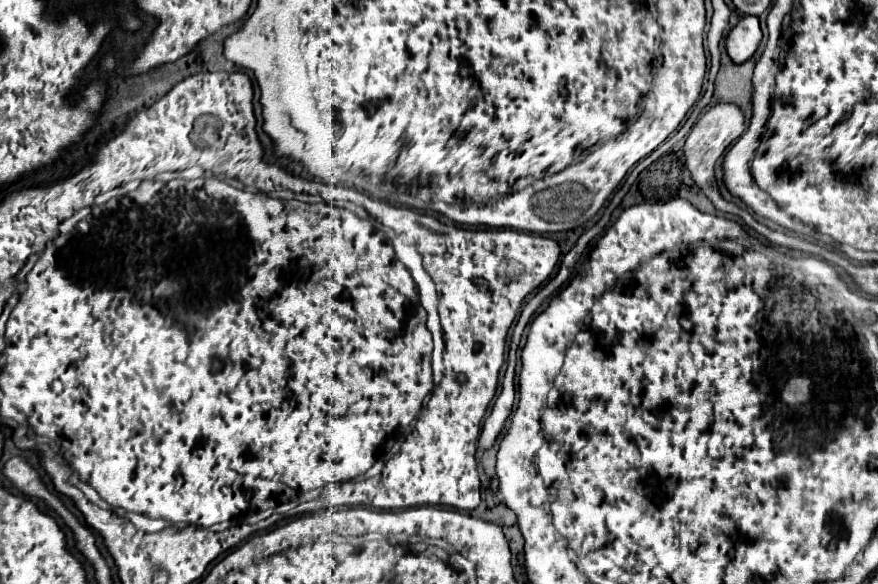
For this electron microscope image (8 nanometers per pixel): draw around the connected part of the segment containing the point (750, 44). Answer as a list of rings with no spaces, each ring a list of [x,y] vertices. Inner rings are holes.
[[[746,15],[728,33],[726,51],[728,51],[728,55],[734,63],[744,63],[746,59],[750,59],[756,53],[756,49],[760,45],[760,39],[762,39],[762,31],[760,31],[758,17]]]

